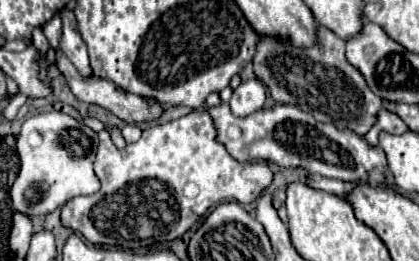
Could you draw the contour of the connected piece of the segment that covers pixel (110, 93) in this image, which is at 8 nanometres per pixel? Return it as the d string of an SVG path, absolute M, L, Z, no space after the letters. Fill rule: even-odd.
M57 53L57 67L59 67L59 71L65 75L69 89L73 91L73 95L75 95L79 101L101 105L101 107L105 107L107 111L111 111L113 115L117 115L119 119L123 119L123 121L129 123L129 125L147 123L147 121L159 119L159 117L165 113L165 107L163 107L159 101L155 101L155 99L147 99L147 97L141 97L141 95L135 95L135 93L127 93L125 89L117 87L113 81L101 79L101 77L97 77L97 75L83 77L83 75L73 67L73 63L69 63L69 59L65 59L63 53L61 53L61 55Z

